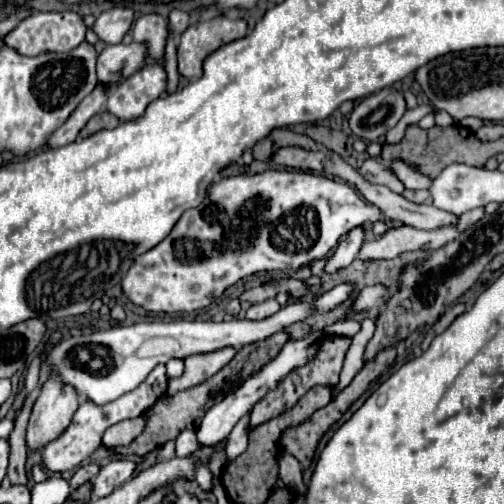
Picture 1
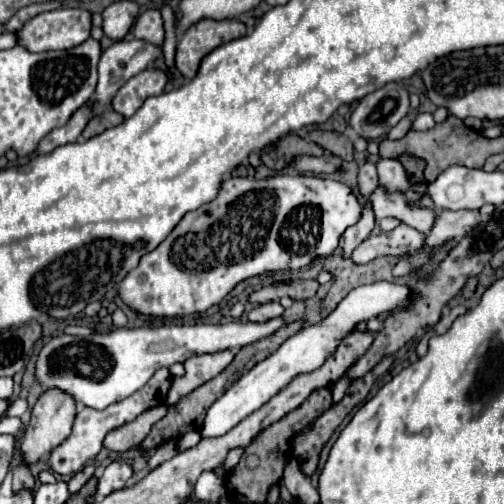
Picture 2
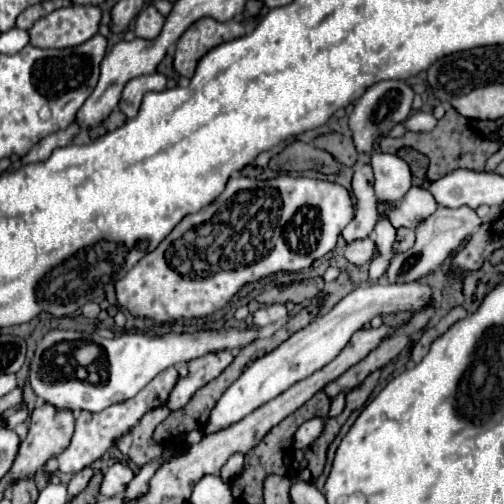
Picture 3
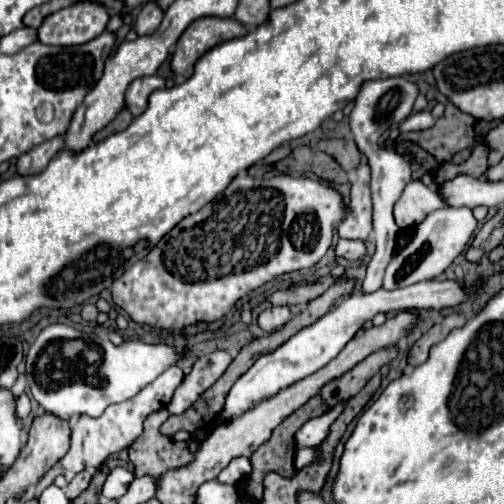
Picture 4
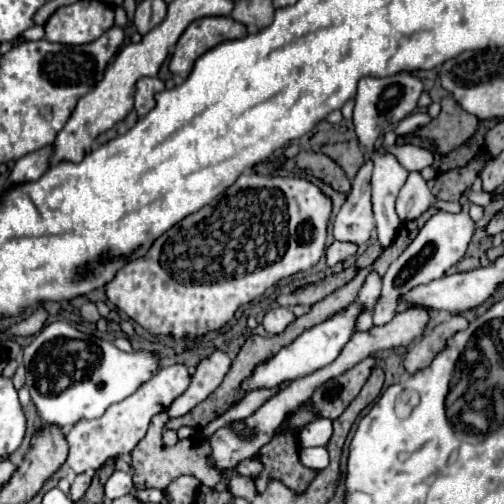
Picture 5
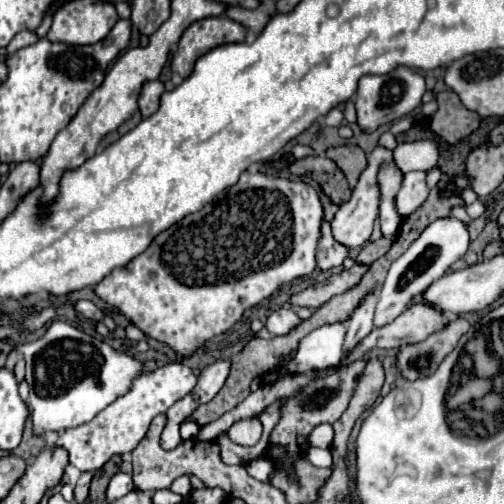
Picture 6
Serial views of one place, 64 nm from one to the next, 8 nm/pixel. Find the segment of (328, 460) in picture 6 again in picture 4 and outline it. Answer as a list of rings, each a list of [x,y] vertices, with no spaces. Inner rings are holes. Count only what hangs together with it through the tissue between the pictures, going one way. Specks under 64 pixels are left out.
[[[302,448],[302,450],[296,450],[294,466],[300,470],[300,468],[312,464],[312,456],[318,456],[318,450],[316,450],[316,448]]]

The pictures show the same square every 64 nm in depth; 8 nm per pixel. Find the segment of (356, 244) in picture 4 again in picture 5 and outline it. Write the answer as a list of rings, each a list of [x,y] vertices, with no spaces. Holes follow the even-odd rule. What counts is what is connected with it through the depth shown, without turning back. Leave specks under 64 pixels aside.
[[[332,242],[326,250],[326,260],[328,260],[328,266],[334,266],[350,256],[354,256],[358,252],[358,246],[352,244],[352,242]]]

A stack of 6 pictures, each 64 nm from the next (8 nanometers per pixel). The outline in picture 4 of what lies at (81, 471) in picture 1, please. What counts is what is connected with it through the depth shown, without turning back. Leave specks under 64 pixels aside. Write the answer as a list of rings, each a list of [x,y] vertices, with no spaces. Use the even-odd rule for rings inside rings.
[[[86,468],[84,472],[78,472],[78,474],[72,478],[72,482],[68,484],[66,496],[68,496],[70,500],[74,500],[80,492],[84,492],[84,490],[88,488],[90,480],[92,480],[92,474],[94,474],[94,468]]]

